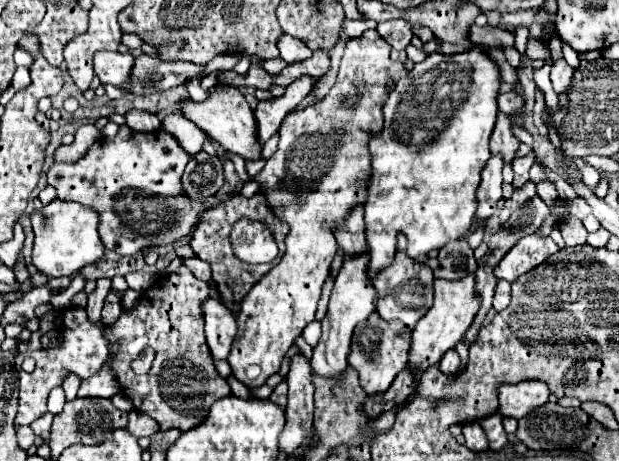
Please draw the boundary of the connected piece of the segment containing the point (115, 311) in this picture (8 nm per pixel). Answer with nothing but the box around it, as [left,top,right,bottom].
[103,292,121,326]

